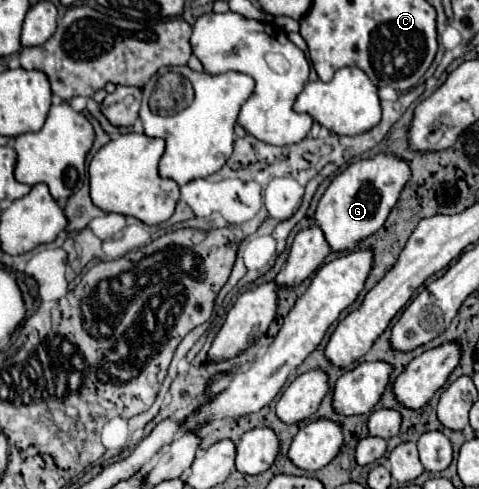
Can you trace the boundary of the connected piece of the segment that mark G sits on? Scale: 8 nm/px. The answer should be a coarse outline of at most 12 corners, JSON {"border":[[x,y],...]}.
{"border":[[396,154],[342,170],[318,202],[332,250],[374,234],[410,180]]}

